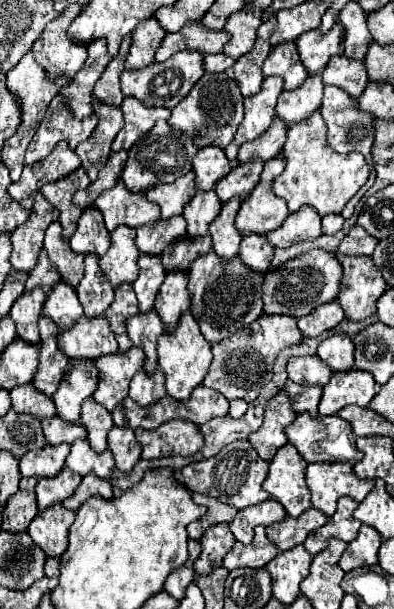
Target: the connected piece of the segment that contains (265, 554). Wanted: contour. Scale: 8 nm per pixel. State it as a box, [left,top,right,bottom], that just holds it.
[223,527,279,571]

